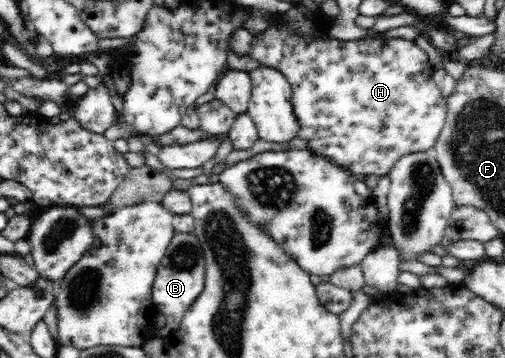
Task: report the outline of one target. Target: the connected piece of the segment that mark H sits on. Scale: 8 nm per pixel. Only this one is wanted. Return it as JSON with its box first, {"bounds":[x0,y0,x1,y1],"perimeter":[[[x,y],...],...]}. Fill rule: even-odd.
{"bounds":[252,23,447,177],"perimeter":[[[280,23],[268,26],[267,30],[259,36],[253,36],[252,58],[259,61],[261,66],[273,68],[283,74],[287,82],[292,87],[293,111],[300,123],[300,138],[310,140],[310,150],[317,155],[326,157],[334,161],[337,165],[341,165],[356,177],[368,174],[389,174],[391,168],[395,166],[397,160],[401,160],[407,154],[415,154],[417,152],[425,152],[433,148],[434,144],[441,135],[446,117],[447,117],[447,100],[441,95],[440,89],[434,82],[431,64],[429,63],[429,54],[414,41],[405,38],[386,38],[384,36],[374,36],[371,38],[363,38],[357,40],[323,40],[323,39],[303,39],[302,36],[295,38],[296,34],[290,34]]]}

